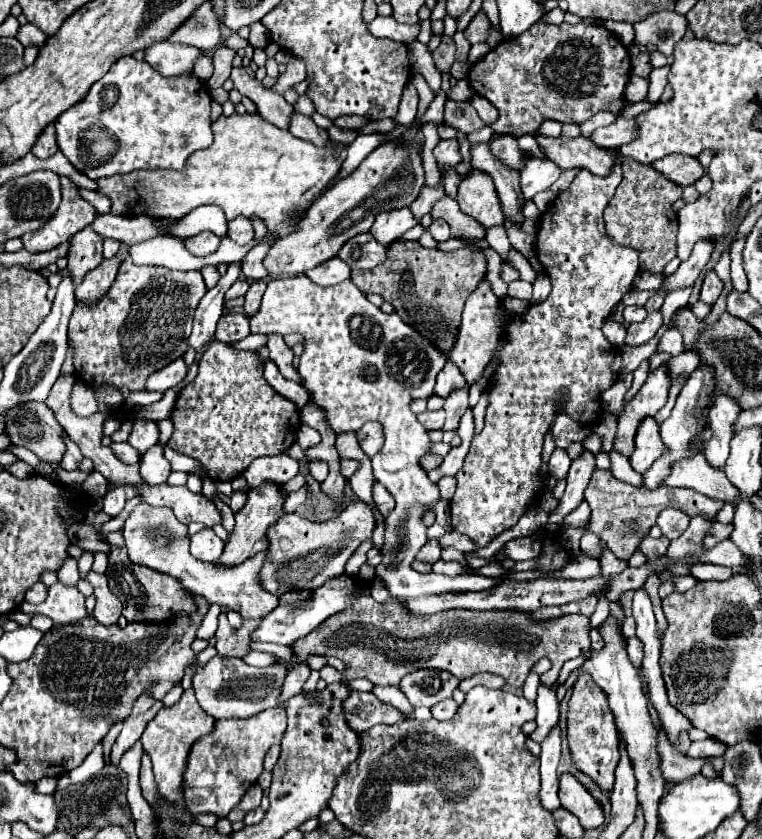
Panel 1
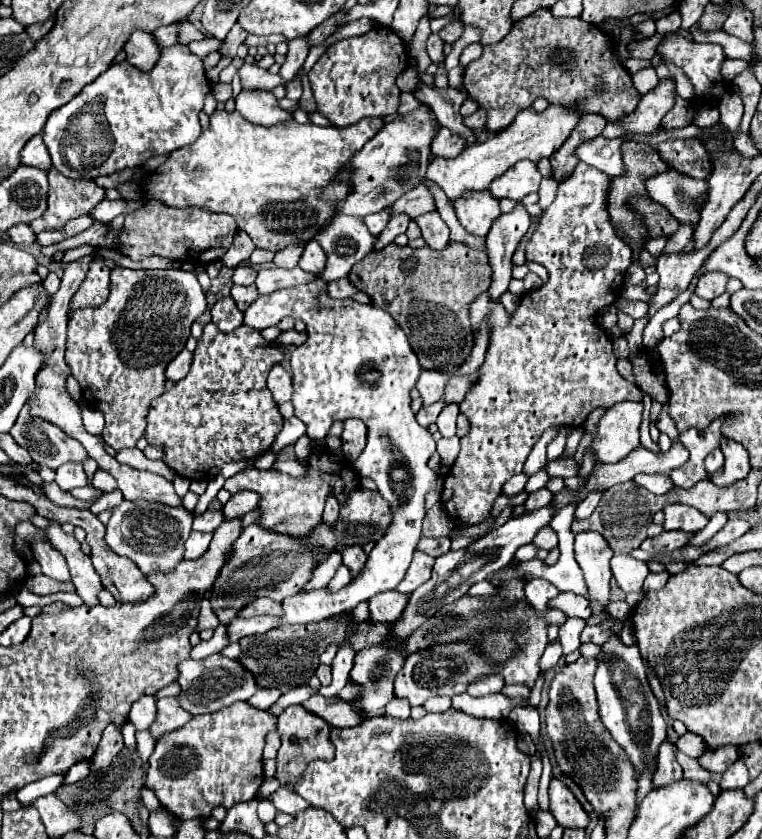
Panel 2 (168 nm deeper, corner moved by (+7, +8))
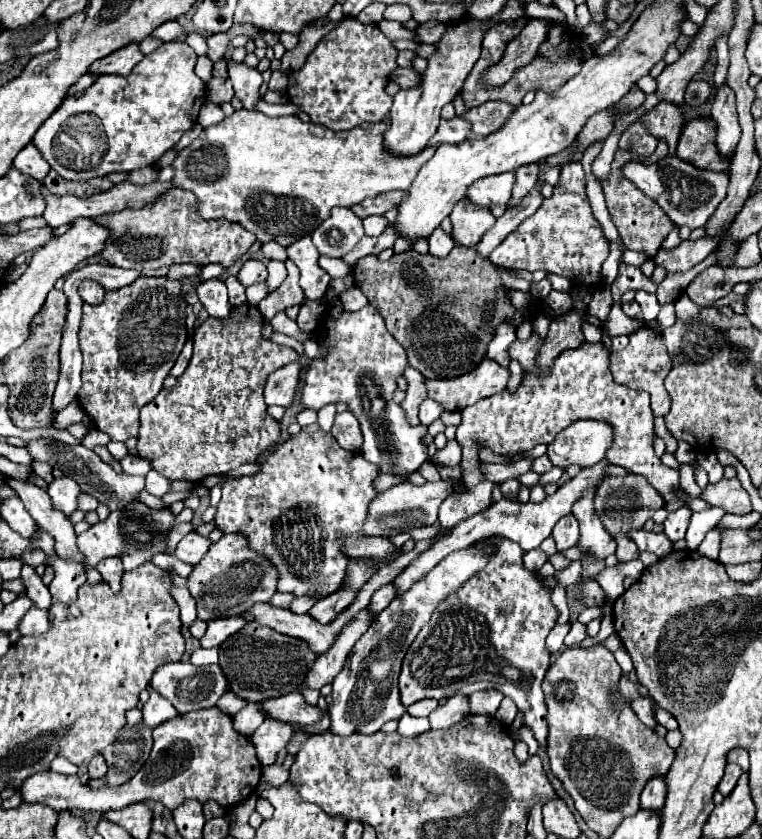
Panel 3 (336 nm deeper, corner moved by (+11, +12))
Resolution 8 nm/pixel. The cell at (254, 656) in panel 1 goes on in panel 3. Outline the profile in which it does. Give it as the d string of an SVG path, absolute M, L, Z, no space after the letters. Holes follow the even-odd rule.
M200 647L192 653L190 661L192 661L192 665L214 665L214 663L218 663L218 647L214 647L214 649Z

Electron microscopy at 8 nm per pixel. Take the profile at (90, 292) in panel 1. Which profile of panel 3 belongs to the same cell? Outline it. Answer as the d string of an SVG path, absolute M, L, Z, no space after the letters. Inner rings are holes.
M84 279L78 287L80 291L80 297L86 301L86 303L96 303L100 305L104 301L104 289L96 283L96 281L90 281L90 279Z

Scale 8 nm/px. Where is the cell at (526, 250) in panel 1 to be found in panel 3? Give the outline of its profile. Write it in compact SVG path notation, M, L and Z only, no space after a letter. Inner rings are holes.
M454 117L454 119L442 119L440 127L436 131L436 135L430 139L430 145L444 145L444 143L460 143L466 141L472 133L472 123L462 119L462 117Z

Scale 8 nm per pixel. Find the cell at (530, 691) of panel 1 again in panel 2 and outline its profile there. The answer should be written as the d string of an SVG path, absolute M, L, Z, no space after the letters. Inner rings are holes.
M560 641L548 645L548 649L542 653L540 657L540 669L542 671L548 671L550 667L554 667L558 663L558 659L562 657L562 647L560 647Z

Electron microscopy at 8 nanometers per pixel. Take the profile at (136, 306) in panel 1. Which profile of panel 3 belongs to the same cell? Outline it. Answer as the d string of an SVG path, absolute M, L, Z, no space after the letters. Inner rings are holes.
M146 277L146 279L136 279L132 285L122 287L120 291L108 291L104 297L102 305L84 305L84 315L82 315L82 325L80 325L80 349L84 355L84 365L82 365L82 387L78 391L78 403L84 409L86 415L90 415L92 423L96 429L106 433L112 441L126 441L130 437L138 435L138 411L144 407L148 401L152 401L160 391L164 379L170 375L170 369L174 367L184 343L186 343L186 301L182 297L182 285L180 281L168 281L164 277Z

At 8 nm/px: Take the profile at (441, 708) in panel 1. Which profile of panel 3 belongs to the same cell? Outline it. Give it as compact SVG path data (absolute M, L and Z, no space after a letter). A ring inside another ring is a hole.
M422 699L422 701L416 701L412 707L408 707L406 713L412 715L412 717L428 717L436 707L438 707L438 701Z

